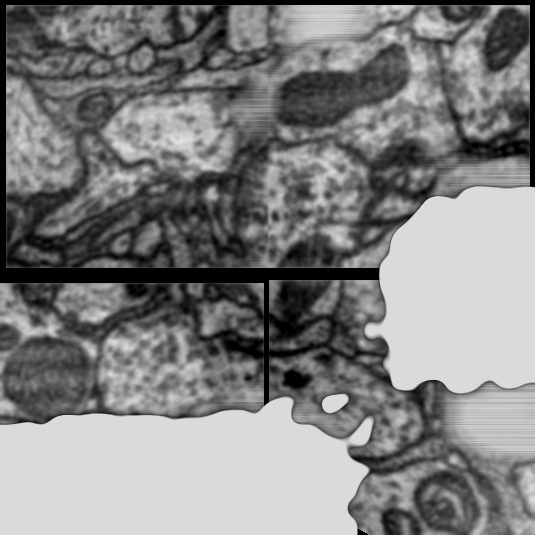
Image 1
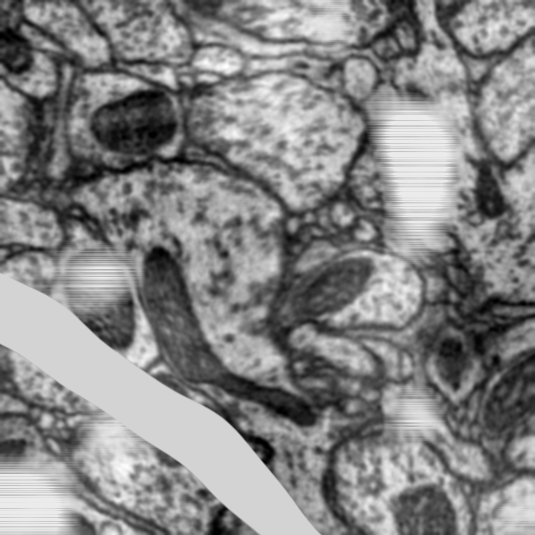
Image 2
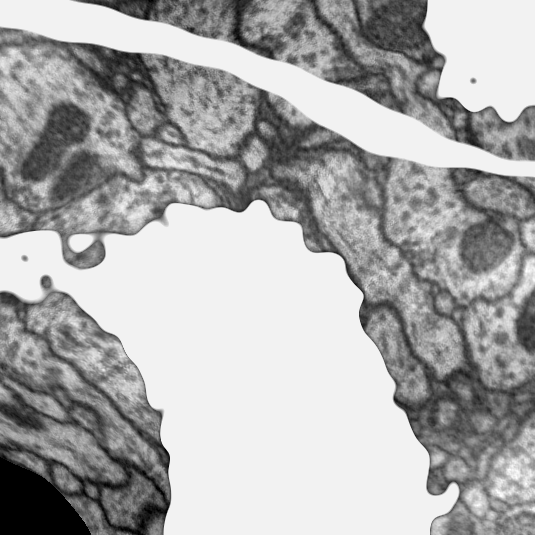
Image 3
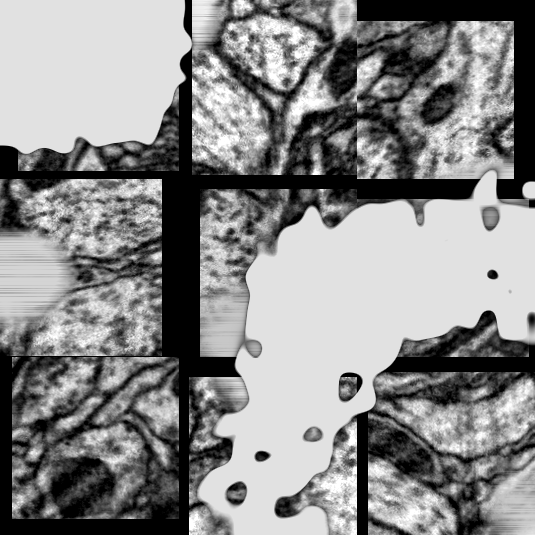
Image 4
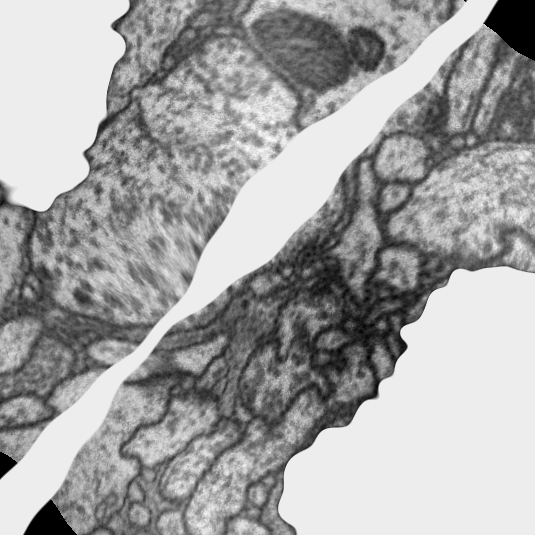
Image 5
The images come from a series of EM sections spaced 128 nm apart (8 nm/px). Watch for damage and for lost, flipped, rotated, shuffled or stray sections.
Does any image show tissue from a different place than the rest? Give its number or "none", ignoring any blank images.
none

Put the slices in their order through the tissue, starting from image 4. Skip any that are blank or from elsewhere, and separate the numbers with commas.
4, 2, 1, 5, 3

